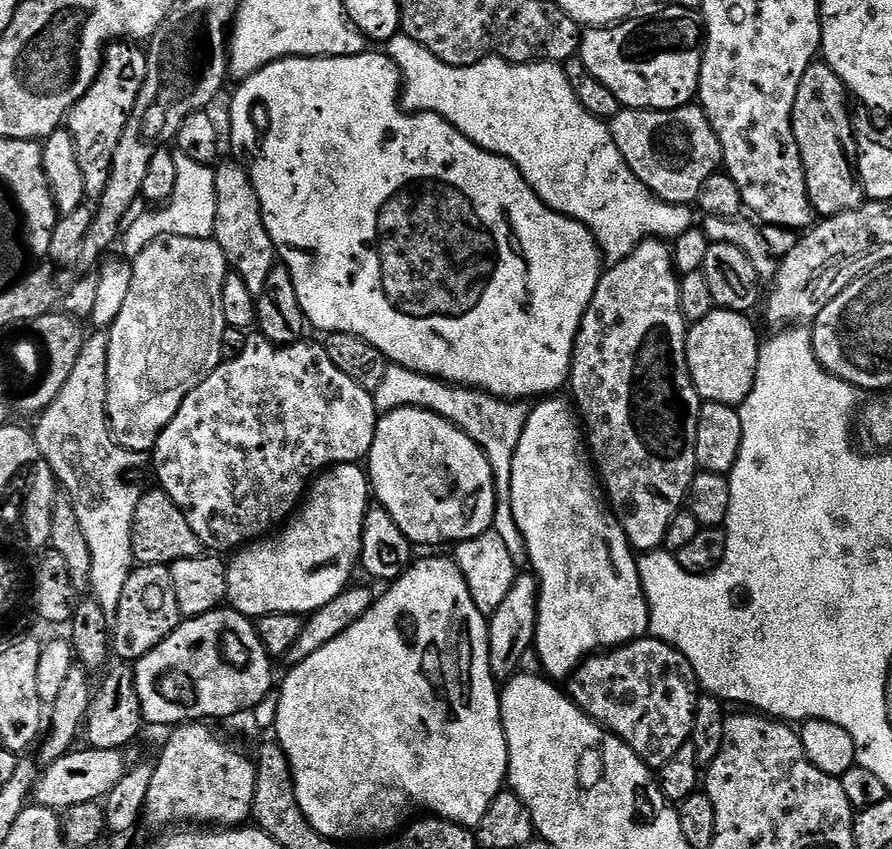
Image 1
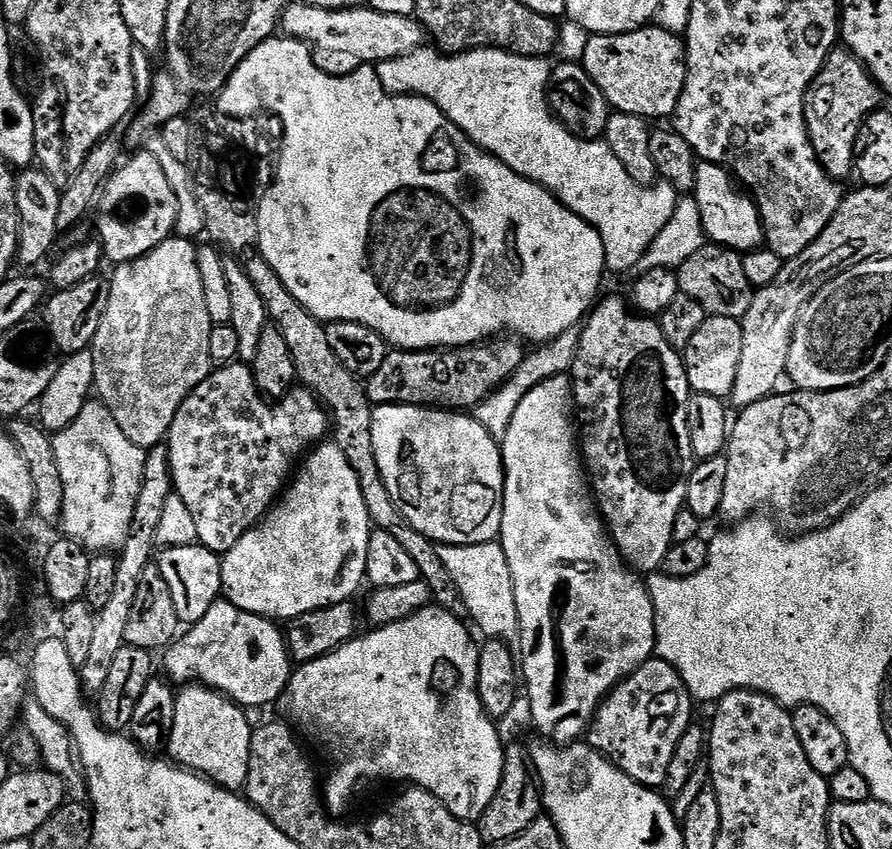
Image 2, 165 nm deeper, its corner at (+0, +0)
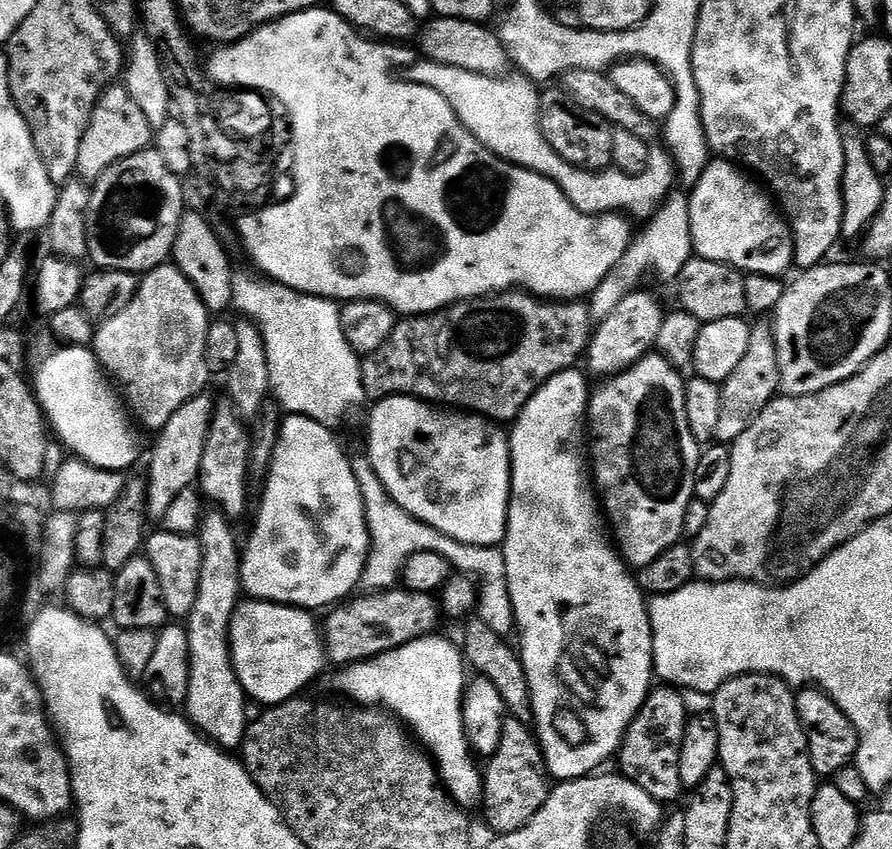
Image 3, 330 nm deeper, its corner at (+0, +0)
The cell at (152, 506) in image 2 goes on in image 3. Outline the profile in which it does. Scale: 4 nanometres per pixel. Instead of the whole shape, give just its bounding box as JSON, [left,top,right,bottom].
[144,394,217,522]

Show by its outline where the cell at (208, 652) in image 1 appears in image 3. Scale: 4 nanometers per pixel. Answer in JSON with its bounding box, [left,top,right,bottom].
[230,599,326,706]

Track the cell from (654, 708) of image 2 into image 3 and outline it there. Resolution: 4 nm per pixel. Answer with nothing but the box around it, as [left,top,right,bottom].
[618,686,689,806]

